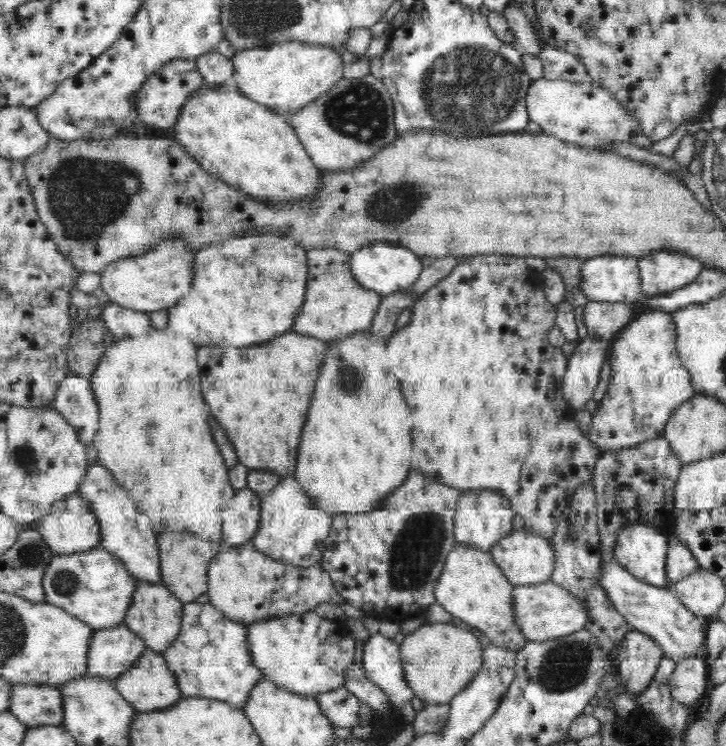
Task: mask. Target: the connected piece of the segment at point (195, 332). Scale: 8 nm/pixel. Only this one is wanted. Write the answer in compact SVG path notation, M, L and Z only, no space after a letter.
M264 230L262 234L248 232L242 238L232 238L226 242L216 242L196 254L196 282L183 296L183 299L168 309L168 327L178 335L186 336L192 343L198 344L228 344L228 346L250 346L250 344L266 343L284 332L290 330L296 314L303 308L304 297L307 294L307 252L306 248L296 246L293 238L280 238L280 232Z

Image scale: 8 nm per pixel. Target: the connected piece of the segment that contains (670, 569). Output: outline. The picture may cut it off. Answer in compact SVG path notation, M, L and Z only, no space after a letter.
M668 533L669 549L667 552L667 579L671 582L672 588L682 578L692 574L698 567L697 560L691 555L689 548L686 548L675 536Z

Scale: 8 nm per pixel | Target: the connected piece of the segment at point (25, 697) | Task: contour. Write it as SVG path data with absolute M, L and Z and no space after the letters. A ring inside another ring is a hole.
M15 684L7 710L29 728L60 726L63 723L63 693L59 687L50 685Z

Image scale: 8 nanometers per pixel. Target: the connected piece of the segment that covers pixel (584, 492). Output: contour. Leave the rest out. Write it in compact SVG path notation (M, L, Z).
M592 480L584 483L576 490L576 495L571 496L571 502L563 519L556 527L555 533L550 538L555 552L555 563L550 581L558 585L564 584L564 589L572 588L580 600L588 600L588 612L592 612L592 620L585 624L585 629L599 640L603 652L610 656L616 644L623 640L625 633L630 630L627 620L614 608L607 597L607 590L600 585L599 576L602 575L602 545L599 535L597 504Z

